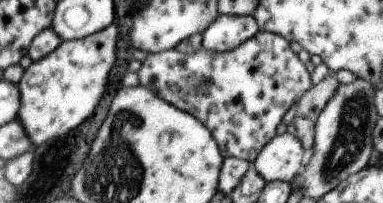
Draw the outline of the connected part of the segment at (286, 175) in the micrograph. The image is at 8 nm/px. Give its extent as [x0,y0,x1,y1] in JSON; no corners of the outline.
[251,132,305,184]

